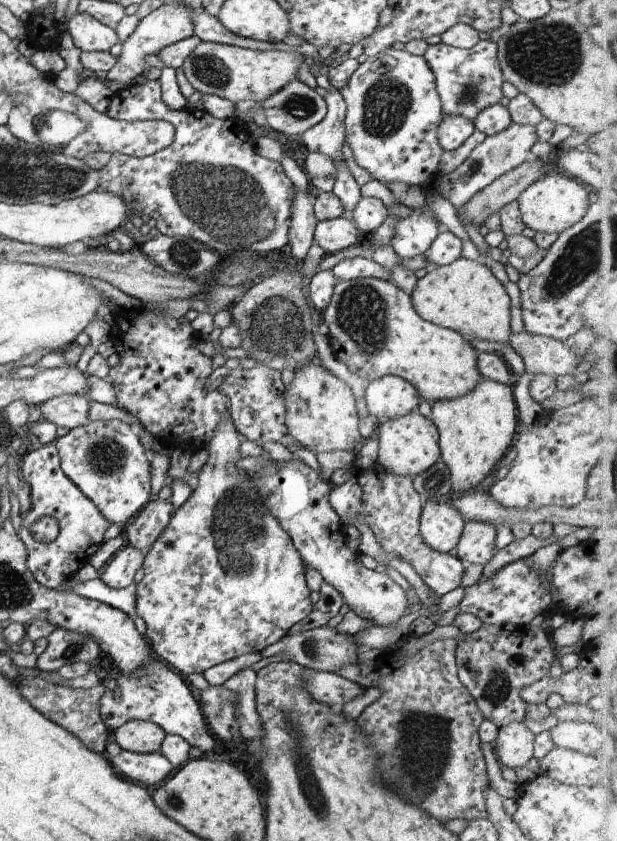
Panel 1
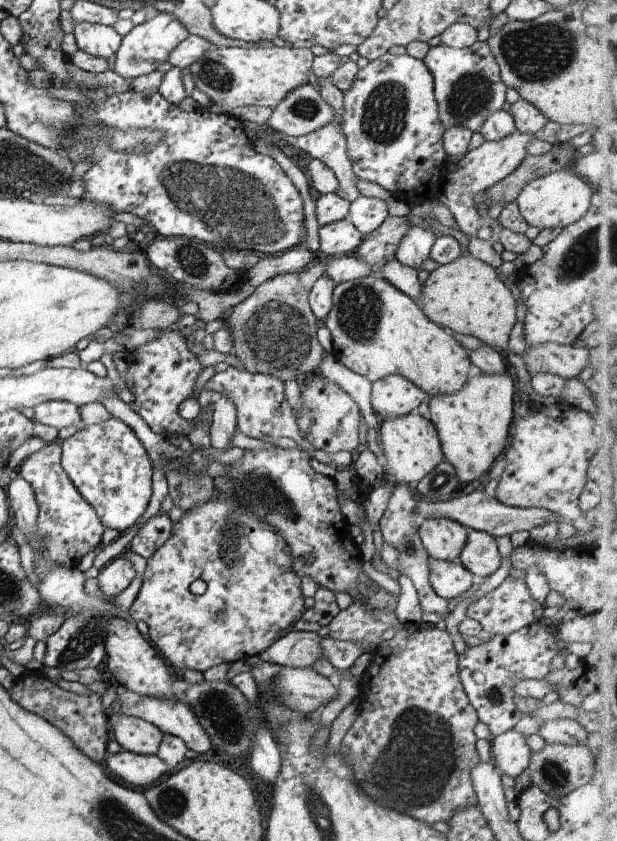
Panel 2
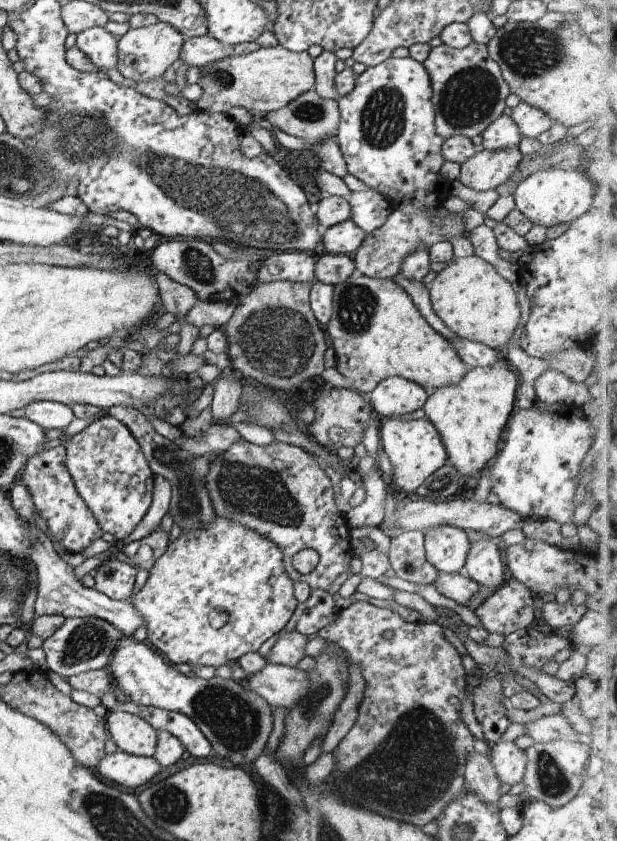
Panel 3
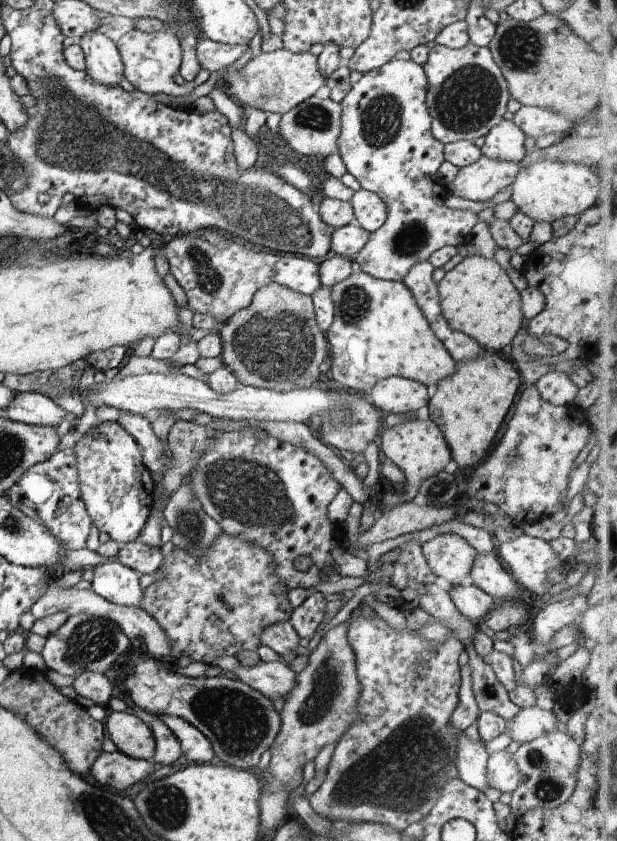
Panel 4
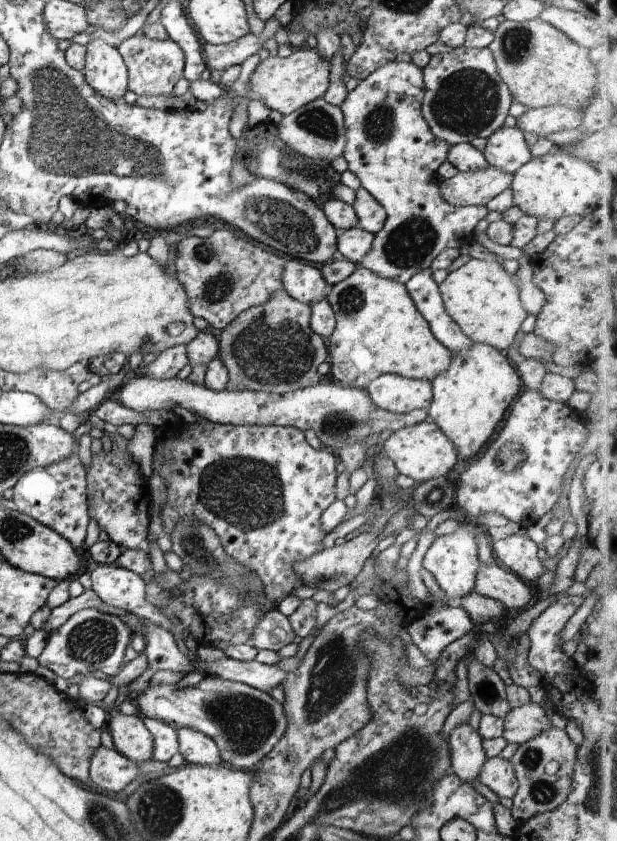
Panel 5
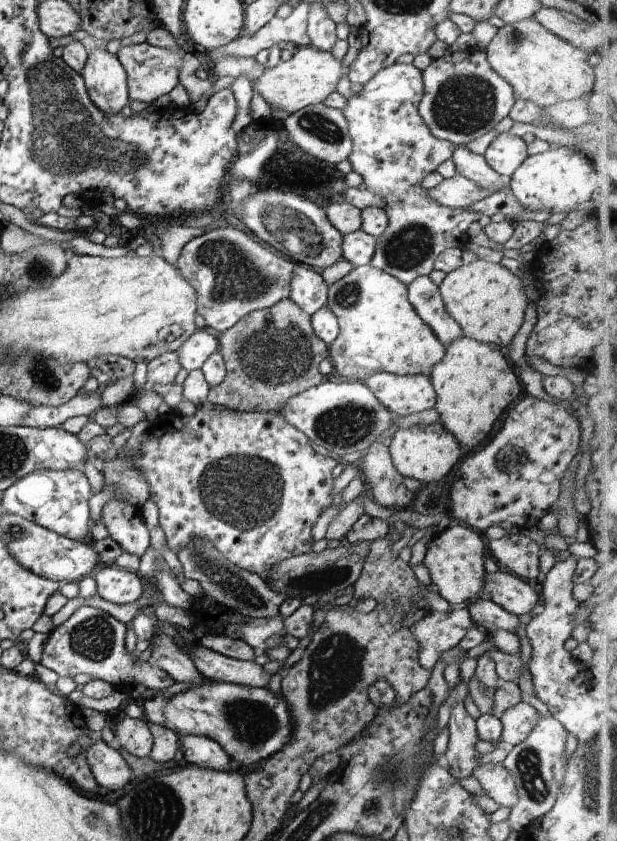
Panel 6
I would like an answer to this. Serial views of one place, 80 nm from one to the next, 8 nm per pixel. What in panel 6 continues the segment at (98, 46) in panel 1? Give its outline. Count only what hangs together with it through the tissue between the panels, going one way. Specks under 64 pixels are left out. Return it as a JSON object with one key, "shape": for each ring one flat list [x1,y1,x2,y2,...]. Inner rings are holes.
{"shape":[[106,46,96,49,87,56,81,72,87,88,88,96,102,114,113,115,120,113,129,100,129,86,127,85,127,72,115,54,111,54]]}

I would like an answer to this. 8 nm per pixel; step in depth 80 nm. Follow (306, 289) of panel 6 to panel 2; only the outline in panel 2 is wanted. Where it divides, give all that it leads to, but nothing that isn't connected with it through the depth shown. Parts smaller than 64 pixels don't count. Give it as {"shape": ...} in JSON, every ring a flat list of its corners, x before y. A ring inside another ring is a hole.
{"shape":[[300,241,296,246,275,253,272,256,262,255,257,264,246,271,246,282,257,287,272,277,303,271,312,261,312,250,308,249,306,241]]}

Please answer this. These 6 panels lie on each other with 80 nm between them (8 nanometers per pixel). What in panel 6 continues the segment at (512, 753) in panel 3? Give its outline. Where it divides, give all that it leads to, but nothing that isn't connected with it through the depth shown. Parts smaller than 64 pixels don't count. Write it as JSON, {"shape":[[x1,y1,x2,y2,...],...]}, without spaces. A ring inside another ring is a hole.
{"shape":[[488,763,476,767,471,776,476,777,486,795,500,807,512,808,517,803,514,779,501,763]]}

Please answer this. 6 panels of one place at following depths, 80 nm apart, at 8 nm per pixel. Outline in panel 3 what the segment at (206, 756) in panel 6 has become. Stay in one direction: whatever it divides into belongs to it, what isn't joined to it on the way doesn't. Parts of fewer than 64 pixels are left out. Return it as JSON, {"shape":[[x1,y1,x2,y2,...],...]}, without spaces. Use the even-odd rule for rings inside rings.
{"shape":[[140,705,138,710,138,716,147,720,157,731,166,731,181,740,192,756,206,758,208,754,213,754,212,745,189,716,152,705]]}

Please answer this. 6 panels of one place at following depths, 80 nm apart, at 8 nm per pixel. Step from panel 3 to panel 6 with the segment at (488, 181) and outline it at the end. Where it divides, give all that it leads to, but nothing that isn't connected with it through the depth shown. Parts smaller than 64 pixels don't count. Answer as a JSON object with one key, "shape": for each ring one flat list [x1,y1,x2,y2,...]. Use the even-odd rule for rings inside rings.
{"shape":[[457,172,428,192,434,200,451,209,468,208,474,202,480,202,491,195,489,190,479,187,473,180]]}

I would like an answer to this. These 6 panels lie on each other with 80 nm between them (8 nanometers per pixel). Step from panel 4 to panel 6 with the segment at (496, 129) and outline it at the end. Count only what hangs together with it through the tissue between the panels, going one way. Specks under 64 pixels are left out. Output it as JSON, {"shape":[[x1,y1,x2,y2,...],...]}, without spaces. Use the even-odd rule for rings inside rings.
{"shape":[[505,131,498,134,491,142,484,156,492,170,495,170,502,178,509,179,518,166,529,157,529,154,522,137]]}

